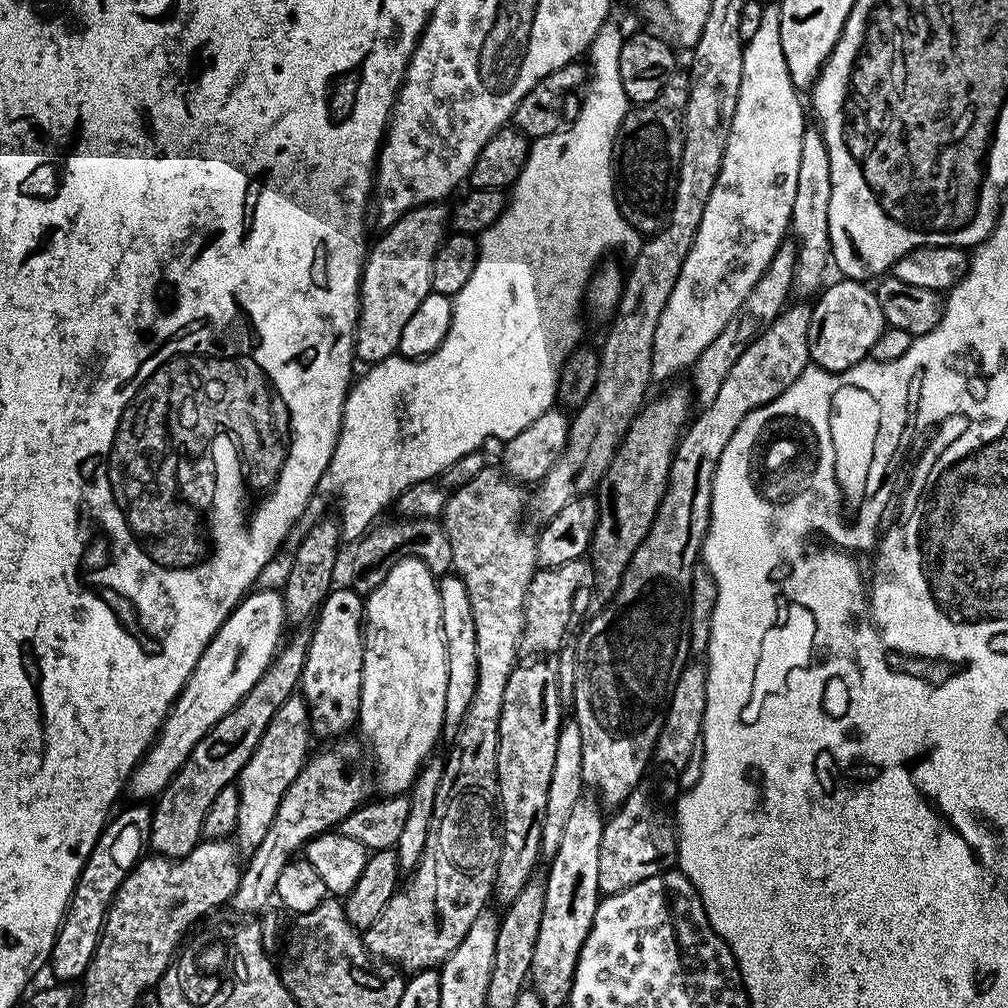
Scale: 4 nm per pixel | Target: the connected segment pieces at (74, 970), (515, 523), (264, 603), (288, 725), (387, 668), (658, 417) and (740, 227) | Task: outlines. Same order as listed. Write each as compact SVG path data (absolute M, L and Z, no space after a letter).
M136 807L140 808L117 811L109 819L82 866L78 882L68 900L68 909L64 911L64 921L56 931L56 941L52 947L50 969L52 968L57 981L76 982L83 977L84 971L94 958L96 943L100 941L100 931L104 929L104 919L108 916L108 908L112 904L114 894L118 886L122 886L129 872L136 867L136 861L141 859L140 847L145 847L146 844L152 821L152 808Z
M499 467L496 468L484 468L474 473L457 492L449 495L442 513L442 523L450 538L452 567L455 575L466 582L466 590L470 590L470 606L474 609L474 634L478 634L478 682L474 698L470 698L464 721L454 734L453 740L456 741L452 744L452 753L444 760L444 777L436 796L438 815L428 831L422 858L411 873L412 881L408 885L405 883L390 898L390 902L386 902L386 910L382 910L376 921L362 932L371 956L380 962L398 962L399 967L408 974L439 969L450 954L458 950L462 938L466 938L466 930L470 930L474 924L474 918L485 911L487 904L484 903L493 895L496 882L502 836L498 827L496 790L502 698L506 694L506 682L518 663L526 590L538 570L536 536L524 529L526 492L524 496L520 489L523 487Z
M252 590L237 604L212 641L204 647L202 658L198 658L190 678L180 691L180 697L172 704L156 741L132 772L126 788L140 799L137 801L147 801L144 800L147 796L159 797L186 762L190 750L194 750L204 735L226 713L234 710L241 698L256 685L258 678L262 678L268 663L278 651L278 645L285 635L284 628L284 597L279 591Z
M294 694L286 698L282 706L278 706L274 718L270 718L270 726L266 726L266 734L262 734L262 742L258 742L250 762L246 762L246 766L240 771L238 826L234 840L241 853L251 854L258 842L266 838L266 830L270 830L274 814L278 814L278 802L282 802L290 782L294 782L309 759L308 740L310 741L308 703L304 701L303 695Z
M397 559L389 567L383 582L373 592L367 593L364 605L364 669L358 728L364 731L363 739L378 773L378 788L385 797L399 796L411 789L425 760L435 753L432 751L442 737L446 706L448 671L438 580L423 559L404 559Z
M668 388L657 400L649 399L641 407L626 430L624 441L614 454L606 474L600 479L595 493L598 522L594 526L590 549L590 584L596 587L600 602L607 602L615 596L668 488L672 455L676 453L682 429L689 423L694 408L693 393L684 388Z
M776 2L765 3L762 23L754 33L754 38L747 40L744 46L742 86L738 90L738 106L734 110L718 182L710 194L710 202L706 202L706 214L702 214L694 245L687 254L674 284L674 291L670 294L654 332L651 359L653 381L664 380L695 363L698 354L721 333L726 322L733 317L734 311L738 310L738 306L772 261L777 246L785 239L792 223L794 190L798 187L798 158L802 158L802 138L806 127L800 96L801 93L792 84L790 70L786 66L786 54L782 54L780 5Z

